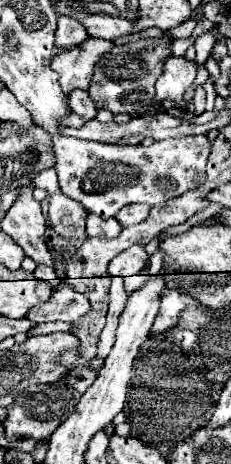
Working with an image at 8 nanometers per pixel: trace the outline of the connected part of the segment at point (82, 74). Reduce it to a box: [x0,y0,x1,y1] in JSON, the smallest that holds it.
[50,38,114,96]

